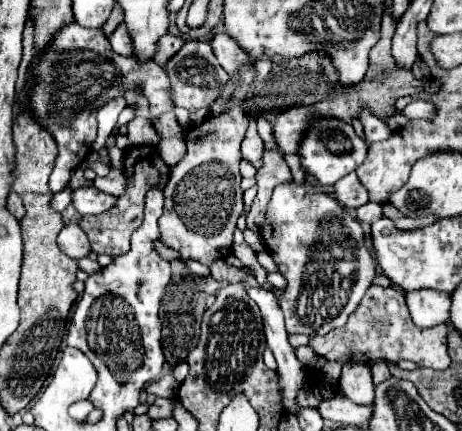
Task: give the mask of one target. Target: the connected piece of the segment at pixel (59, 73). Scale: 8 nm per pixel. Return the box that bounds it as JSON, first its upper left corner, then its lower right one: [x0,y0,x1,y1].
[28,23,174,193]

